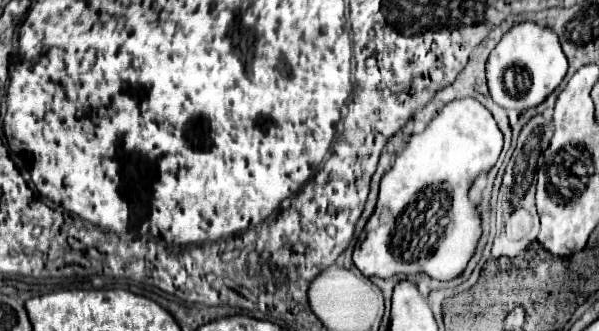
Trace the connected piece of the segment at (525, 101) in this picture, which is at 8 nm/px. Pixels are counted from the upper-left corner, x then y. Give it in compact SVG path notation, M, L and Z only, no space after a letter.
M535 22L513 26L493 48L487 60L487 84L491 98L507 110L513 108L523 112L539 106L561 84L565 74L567 62L559 46L559 38L555 38L553 30Z

